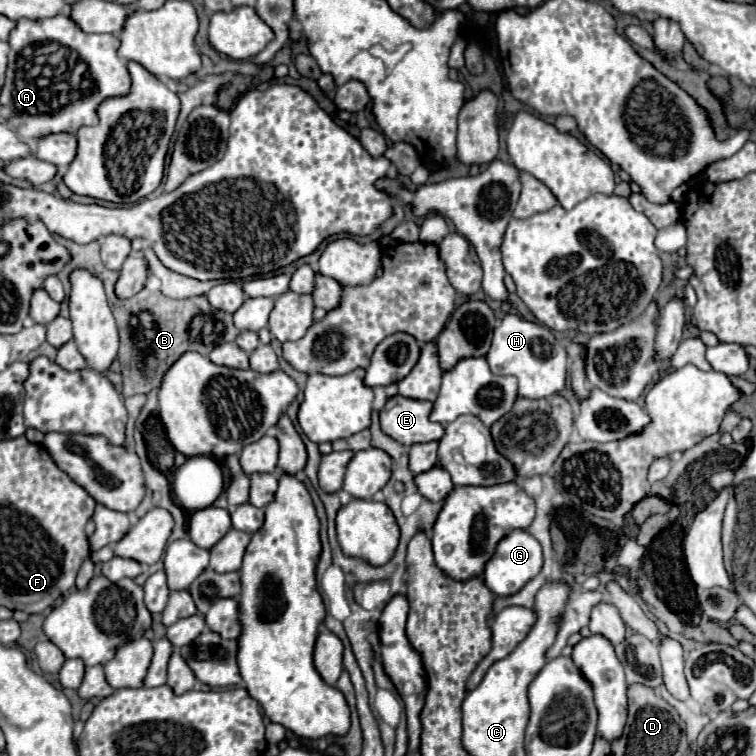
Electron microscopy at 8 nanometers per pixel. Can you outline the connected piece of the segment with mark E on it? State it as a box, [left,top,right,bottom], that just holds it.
[379,395,445,445]

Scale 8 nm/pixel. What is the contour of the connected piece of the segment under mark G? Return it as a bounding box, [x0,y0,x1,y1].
[483,529,543,597]

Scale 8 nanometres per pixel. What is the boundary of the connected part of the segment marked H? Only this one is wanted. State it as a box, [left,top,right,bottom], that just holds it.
[485,315,567,399]

